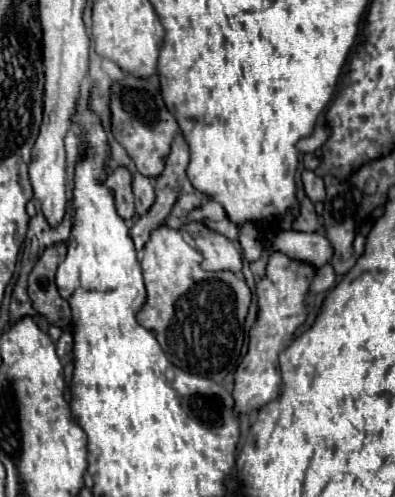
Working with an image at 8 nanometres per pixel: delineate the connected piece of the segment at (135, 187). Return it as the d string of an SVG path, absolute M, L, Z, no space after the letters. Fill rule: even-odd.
M134 171L132 173L132 191L134 191L136 213L144 215L150 209L150 205L154 203L154 181L150 177L144 177L142 173Z

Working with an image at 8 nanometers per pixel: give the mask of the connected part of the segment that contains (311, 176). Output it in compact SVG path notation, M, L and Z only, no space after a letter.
M304 171L304 173L302 173L302 183L304 183L306 195L308 195L312 201L324 201L326 189L324 189L322 177L318 177L314 171Z

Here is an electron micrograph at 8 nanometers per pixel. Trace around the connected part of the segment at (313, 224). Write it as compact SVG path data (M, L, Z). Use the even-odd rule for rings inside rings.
M304 199L302 201L300 215L294 221L294 229L296 231L306 231L306 233L312 233L312 231L318 231L320 229L320 219L318 219L316 209L314 209L314 203L310 199Z

